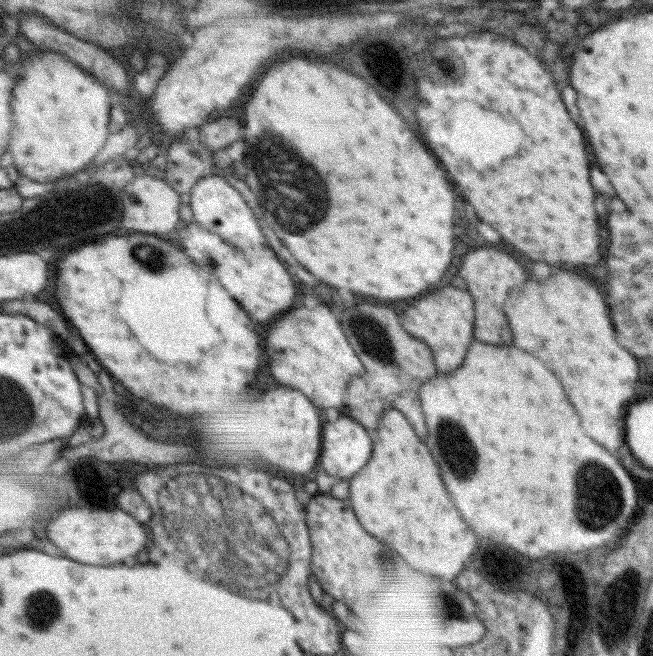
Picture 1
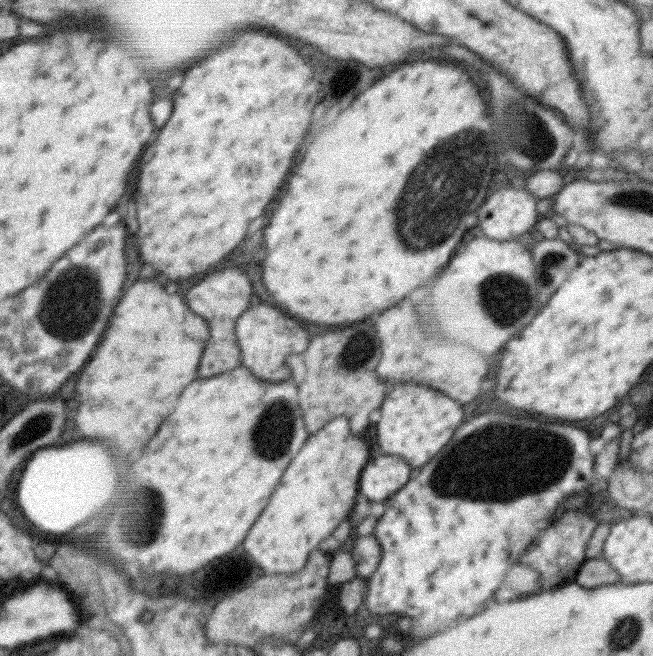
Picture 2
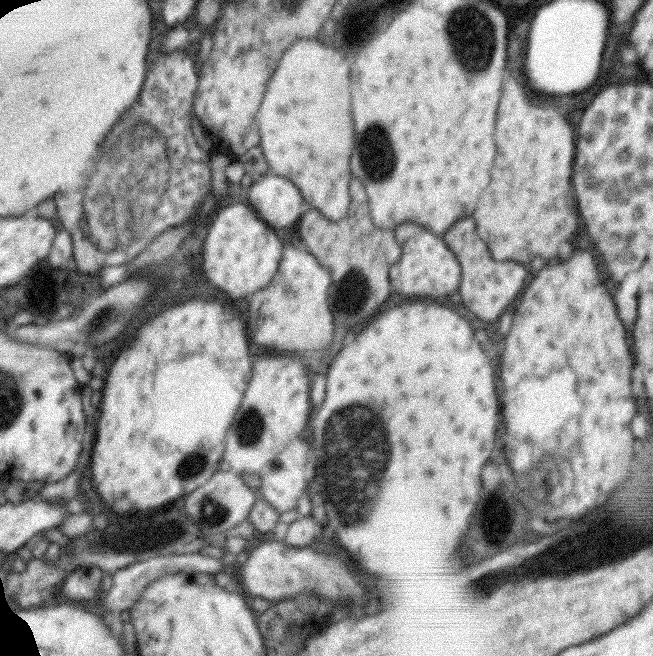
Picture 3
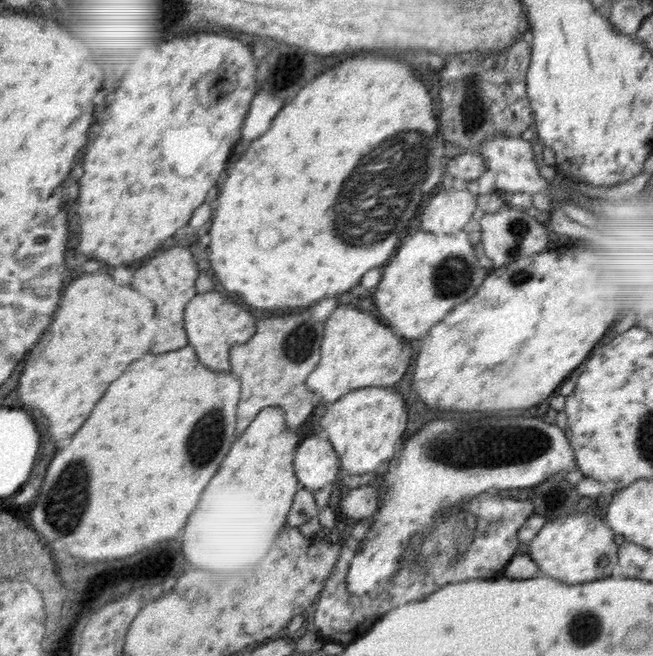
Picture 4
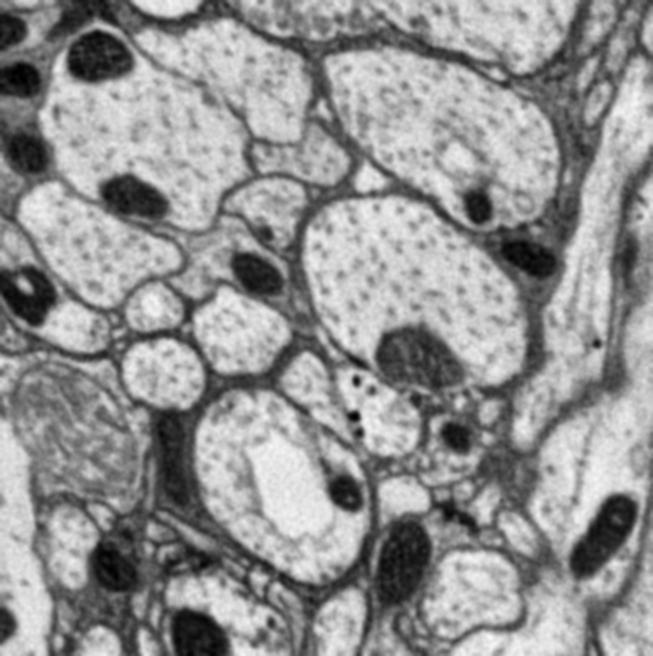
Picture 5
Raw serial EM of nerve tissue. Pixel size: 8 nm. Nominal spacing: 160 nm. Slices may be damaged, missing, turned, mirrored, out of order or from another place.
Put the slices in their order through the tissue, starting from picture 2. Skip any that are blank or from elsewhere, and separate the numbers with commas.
2, 4, 3, 1, 5

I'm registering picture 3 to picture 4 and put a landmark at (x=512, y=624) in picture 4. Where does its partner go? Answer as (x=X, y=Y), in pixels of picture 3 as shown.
(x=21, y=168)

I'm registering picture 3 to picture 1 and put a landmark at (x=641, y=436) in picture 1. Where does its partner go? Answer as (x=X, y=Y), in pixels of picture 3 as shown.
(x=542, y=57)

